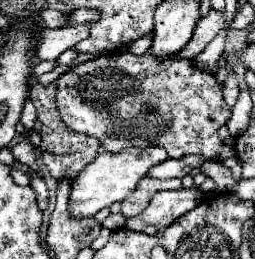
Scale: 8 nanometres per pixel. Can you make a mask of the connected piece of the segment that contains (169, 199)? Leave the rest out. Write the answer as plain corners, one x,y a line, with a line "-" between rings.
181,187
177,191
159,191
155,193
145,213
141,213
141,217
127,219
125,227
145,231
147,235
155,235
157,231
165,229
165,225
171,225
175,219
195,209
197,205
201,205
201,191
195,187
191,189

